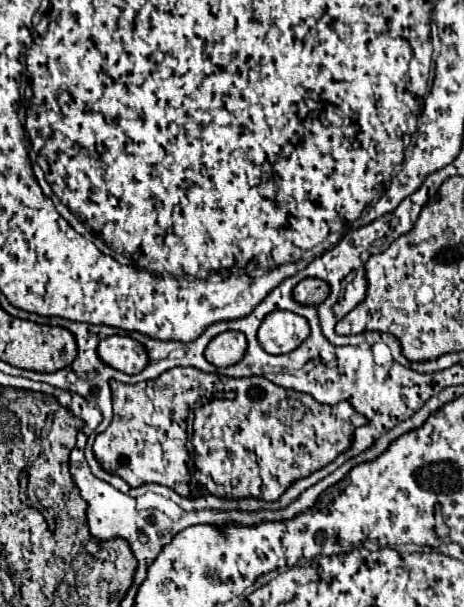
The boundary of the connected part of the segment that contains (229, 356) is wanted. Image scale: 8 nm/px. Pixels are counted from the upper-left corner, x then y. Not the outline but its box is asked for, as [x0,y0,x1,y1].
[204,330,246,368]

